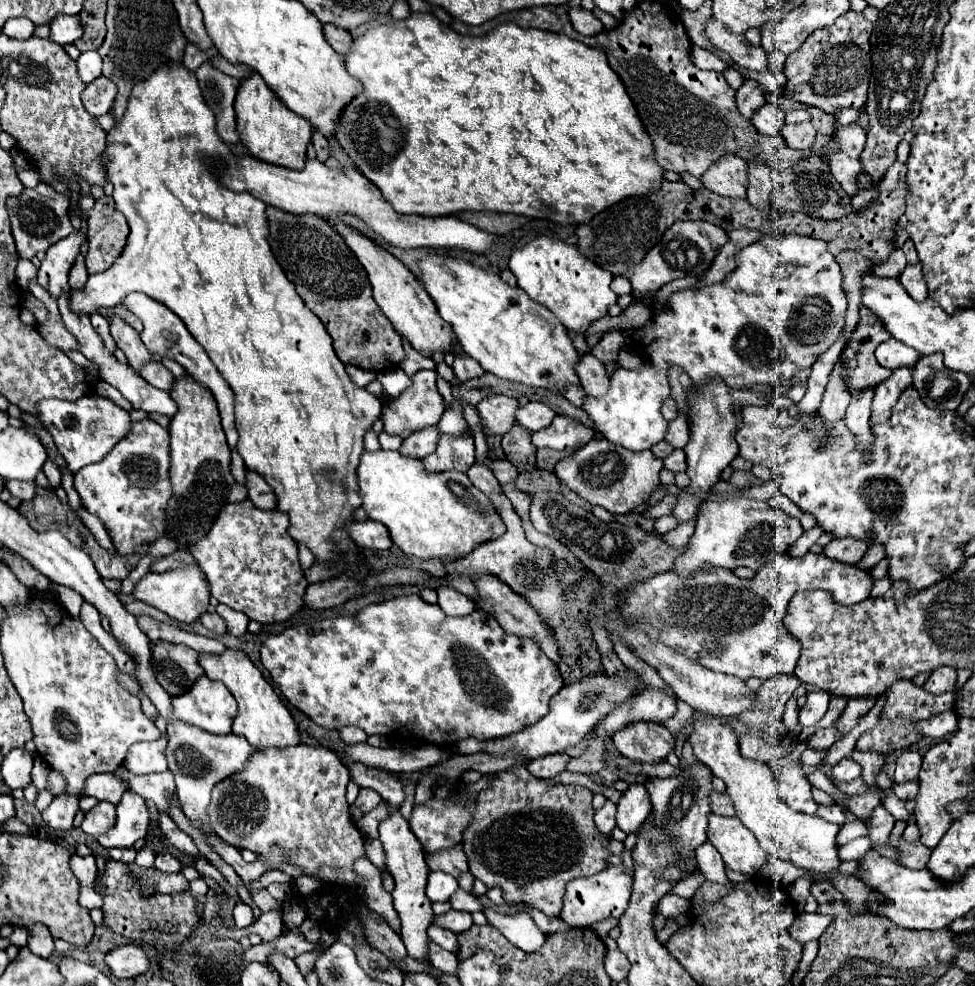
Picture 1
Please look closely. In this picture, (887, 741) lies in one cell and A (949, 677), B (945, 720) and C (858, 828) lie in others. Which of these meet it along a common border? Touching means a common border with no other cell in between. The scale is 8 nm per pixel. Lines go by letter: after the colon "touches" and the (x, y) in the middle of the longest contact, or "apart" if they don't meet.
A: touches (936, 694)
B: touches (928, 718)
C: apart

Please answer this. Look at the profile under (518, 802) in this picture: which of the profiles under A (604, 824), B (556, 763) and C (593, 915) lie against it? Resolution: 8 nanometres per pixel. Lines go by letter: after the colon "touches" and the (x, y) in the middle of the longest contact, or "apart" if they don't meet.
A: touches (596, 825)
B: touches (532, 774)
C: touches (575, 879)

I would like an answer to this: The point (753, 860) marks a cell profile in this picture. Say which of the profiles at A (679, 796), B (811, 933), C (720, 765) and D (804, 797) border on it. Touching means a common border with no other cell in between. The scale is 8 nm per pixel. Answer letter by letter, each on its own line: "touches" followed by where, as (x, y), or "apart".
A: touches (706, 826)
B: apart
C: touches (752, 833)
D: apart

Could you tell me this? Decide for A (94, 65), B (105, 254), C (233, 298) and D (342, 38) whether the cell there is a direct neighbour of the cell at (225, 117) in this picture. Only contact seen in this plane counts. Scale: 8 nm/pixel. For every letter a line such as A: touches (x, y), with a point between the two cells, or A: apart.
A: apart
B: apart
C: touches (211, 110)
D: apart

